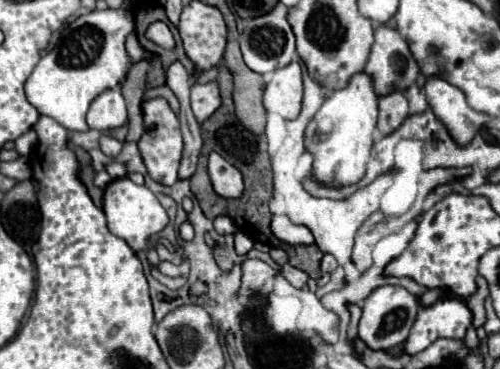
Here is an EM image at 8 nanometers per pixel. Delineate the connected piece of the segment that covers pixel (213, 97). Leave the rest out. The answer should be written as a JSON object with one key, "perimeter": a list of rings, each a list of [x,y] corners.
{"perimeter":[[[216,82],[206,85],[195,83],[191,87],[191,107],[197,123],[203,123],[205,119],[209,119],[219,105],[221,105],[221,97],[219,97],[219,87]]]}

